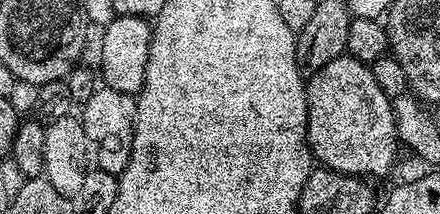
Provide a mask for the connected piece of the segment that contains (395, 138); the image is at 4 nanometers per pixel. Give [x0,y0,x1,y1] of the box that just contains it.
[306,55,401,178]

